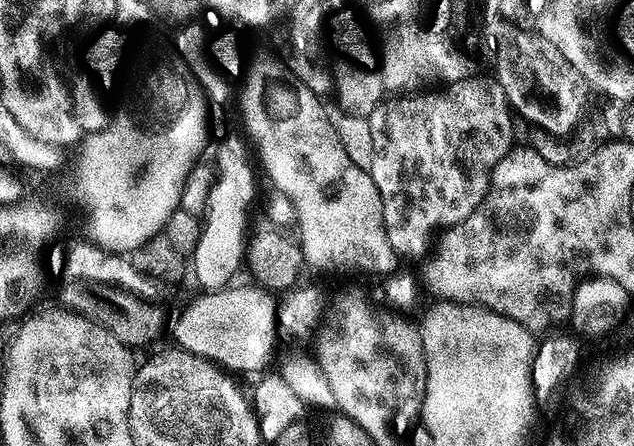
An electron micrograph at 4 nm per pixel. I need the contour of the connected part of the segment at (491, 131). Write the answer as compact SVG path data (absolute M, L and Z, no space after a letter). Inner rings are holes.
M473 75L445 84L443 87L437 88L435 91L416 91L411 95L392 95L380 102L380 105L374 107L374 111L370 114L368 122L370 123L370 143L374 143L374 151L372 152L372 164L370 172L374 179L374 187L378 187L378 195L382 195L382 219L386 227L386 239L390 241L390 247L396 252L397 258L416 257L427 252L428 236L431 235L432 229L439 230L441 227L456 225L457 222L469 217L475 211L478 203L485 195L488 189L488 178L494 166L513 148L512 141L512 117L513 110L508 104L506 95L502 91L502 87L491 76L480 77L481 75Z

